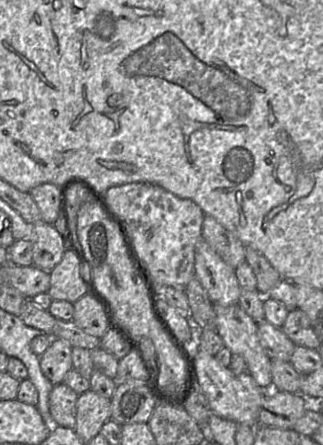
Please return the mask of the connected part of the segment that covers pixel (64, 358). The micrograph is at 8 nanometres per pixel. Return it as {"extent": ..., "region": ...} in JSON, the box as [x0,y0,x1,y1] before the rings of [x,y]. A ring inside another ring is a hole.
{"extent":[40,338,73,385],"region":[[[53,338],[51,345],[40,356],[40,367],[53,385],[63,383],[73,368],[72,346],[61,338]]]}

